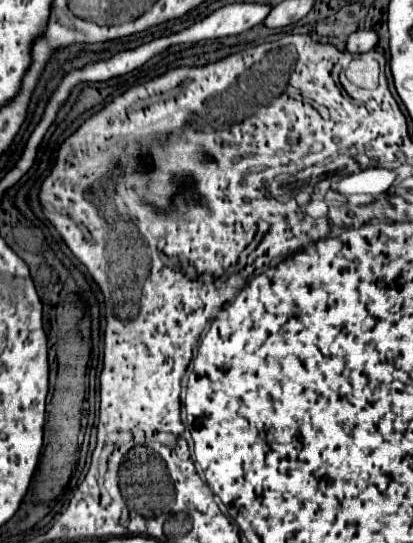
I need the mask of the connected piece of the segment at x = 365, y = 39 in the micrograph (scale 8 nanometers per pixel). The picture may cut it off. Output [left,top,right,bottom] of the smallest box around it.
[346,29,378,53]

